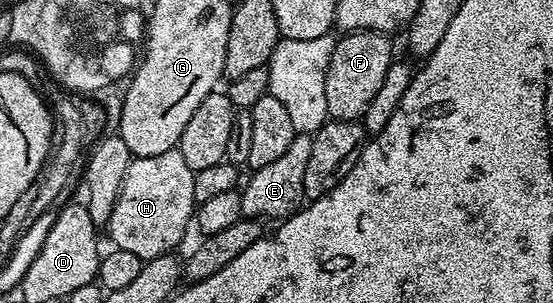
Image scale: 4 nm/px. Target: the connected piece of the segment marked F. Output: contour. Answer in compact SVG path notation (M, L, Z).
M349 32L335 41L330 58L330 66L326 70L326 106L328 115L333 120L360 120L366 106L370 106L374 94L378 94L382 82L386 78L386 70L392 64L394 53L392 44L383 32Z

